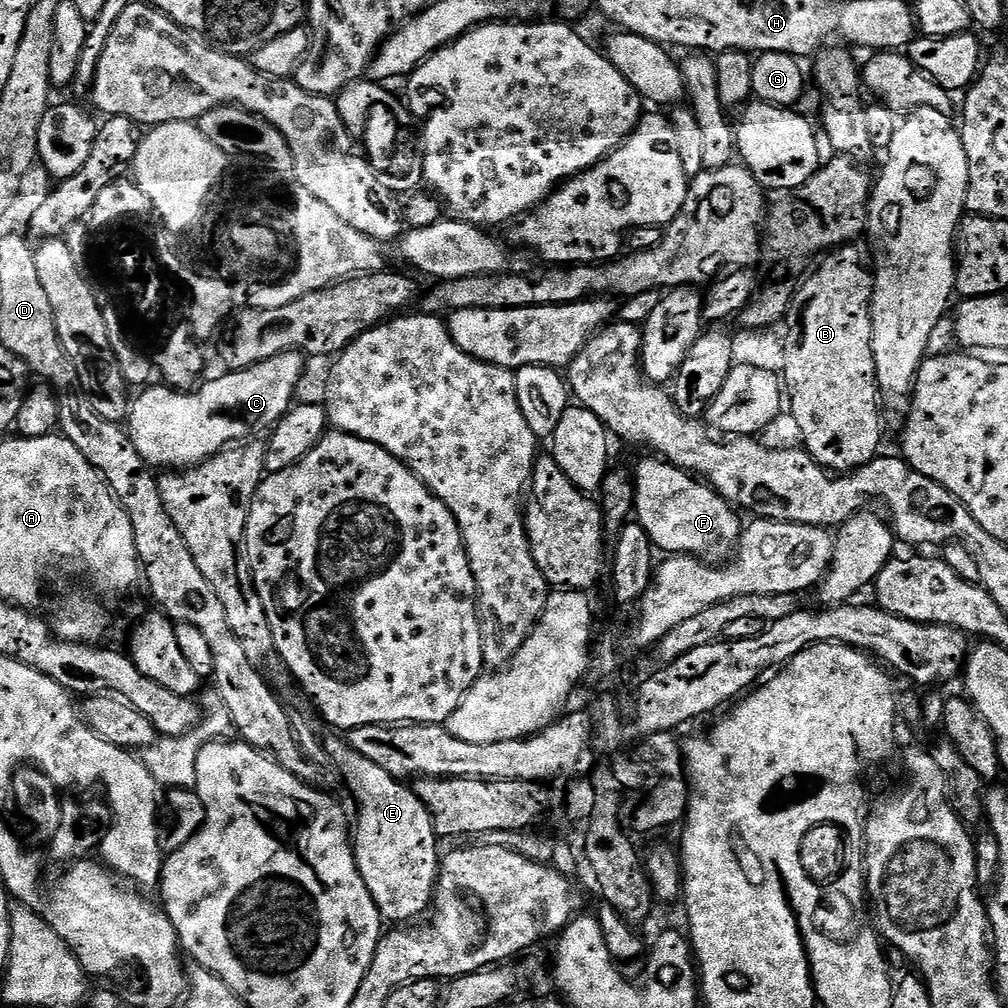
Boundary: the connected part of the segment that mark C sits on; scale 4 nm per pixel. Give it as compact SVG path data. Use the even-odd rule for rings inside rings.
M280 352L249 368L225 371L225 376L220 376L217 380L205 379L195 390L177 390L167 386L145 387L141 391L145 392L137 400L135 397L131 401L126 431L138 454L142 454L144 461L153 469L183 470L201 464L229 446L239 445L249 438L259 437L256 436L259 432L267 433L275 428L276 423L293 407L292 395L304 376L304 363L305 357L299 352Z

